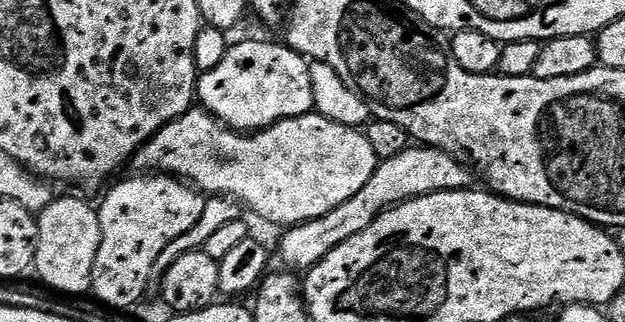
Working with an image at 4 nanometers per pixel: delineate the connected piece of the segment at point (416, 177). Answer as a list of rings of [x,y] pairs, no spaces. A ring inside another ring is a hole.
[[[412,145],[405,152],[401,152],[401,156],[382,159],[369,184],[365,184],[365,188],[361,188],[357,196],[345,200],[345,204],[333,208],[333,212],[325,216],[290,227],[284,233],[287,235],[279,242],[279,258],[287,265],[284,267],[288,271],[306,272],[329,252],[333,252],[333,248],[357,236],[357,232],[365,232],[365,228],[369,228],[369,224],[373,224],[375,217],[384,210],[426,194],[466,190],[472,185],[471,178],[473,179],[472,171],[464,163],[458,162],[453,155],[446,154],[443,150],[435,150],[432,146]]]

